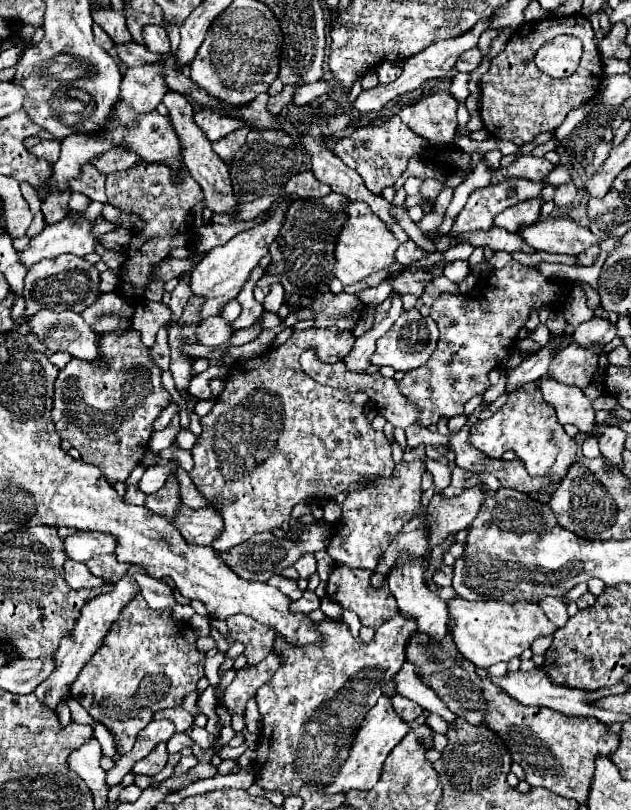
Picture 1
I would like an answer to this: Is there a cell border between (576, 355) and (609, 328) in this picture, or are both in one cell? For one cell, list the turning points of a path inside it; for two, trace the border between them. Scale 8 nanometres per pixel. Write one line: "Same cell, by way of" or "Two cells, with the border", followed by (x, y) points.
Two cells, with the border (572, 340), (575, 340), (577, 343), (580, 343), (581, 347), (584, 348), (589, 348), (590, 346), (594, 346), (596, 344), (607, 344)

